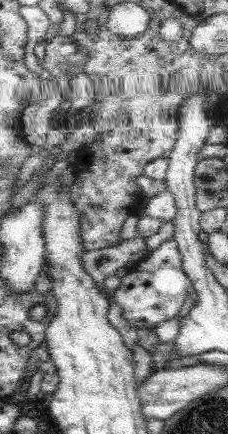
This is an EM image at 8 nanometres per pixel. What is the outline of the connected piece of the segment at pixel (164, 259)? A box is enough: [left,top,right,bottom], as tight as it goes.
[110,238,191,330]

